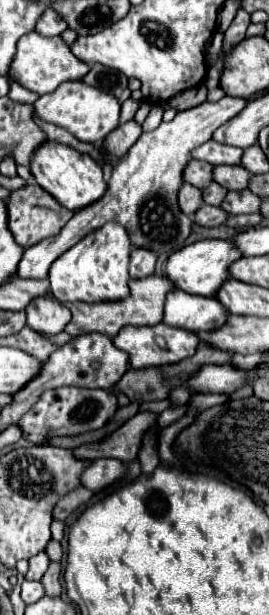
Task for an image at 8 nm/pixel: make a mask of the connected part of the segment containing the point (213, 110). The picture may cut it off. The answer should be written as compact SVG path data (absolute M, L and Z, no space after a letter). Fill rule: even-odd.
M226 95L216 103L206 101L198 107L180 111L170 123L160 123L158 129L142 133L140 139L112 169L108 191L102 201L78 211L58 235L28 247L18 265L16 277L46 279L50 265L58 259L58 255L66 253L66 249L72 249L78 241L82 241L82 237L92 233L96 227L100 229L108 221L118 221L128 231L134 247L150 249L156 255L168 257L186 247L186 241L192 233L192 221L180 211L176 199L178 187L182 185L182 167L186 167L186 163L190 161L190 151L212 139L212 133L234 115L238 115L246 107L246 103L248 99Z

